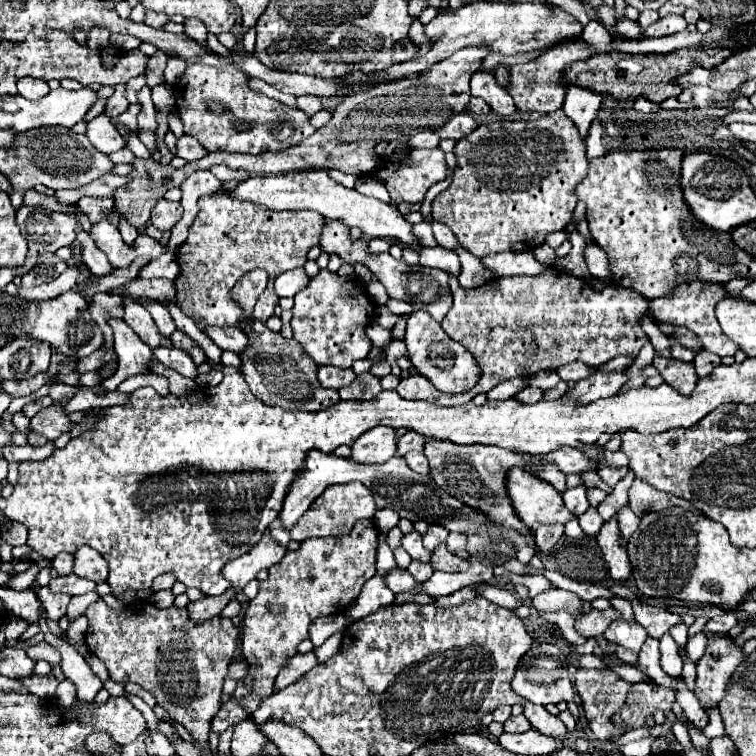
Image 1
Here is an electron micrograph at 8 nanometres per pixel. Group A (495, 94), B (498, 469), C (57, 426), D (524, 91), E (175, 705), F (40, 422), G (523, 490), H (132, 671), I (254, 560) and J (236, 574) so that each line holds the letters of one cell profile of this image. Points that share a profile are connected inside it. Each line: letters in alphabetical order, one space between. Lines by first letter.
A
B
C F
D
E H
G
I J

